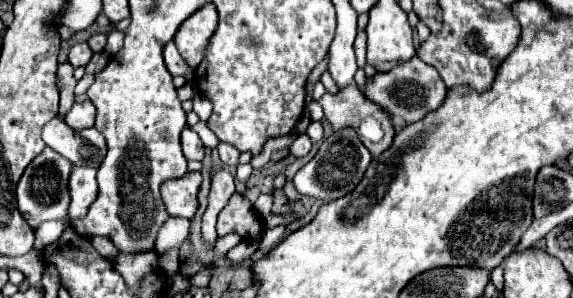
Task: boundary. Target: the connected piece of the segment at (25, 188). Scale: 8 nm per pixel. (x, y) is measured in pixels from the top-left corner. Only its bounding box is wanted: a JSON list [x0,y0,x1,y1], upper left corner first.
[16,147,72,227]

